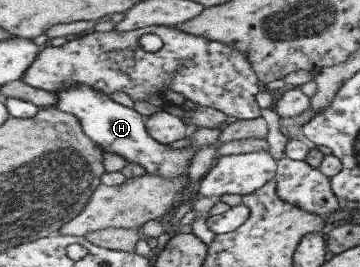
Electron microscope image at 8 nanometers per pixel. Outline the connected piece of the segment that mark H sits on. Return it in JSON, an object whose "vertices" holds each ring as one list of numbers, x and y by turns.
{"vertices":[[83,84,60,89,57,91,57,95,59,95,59,100,55,106,59,110,77,116,82,122,87,136,99,143,104,151,119,154,119,156,127,158,129,162,141,165,146,172,151,172,151,174,181,176,189,170,189,166,195,158,193,147,171,148,171,146,155,140,147,132,146,117,141,112,115,102,103,90,97,90,97,88]]}

